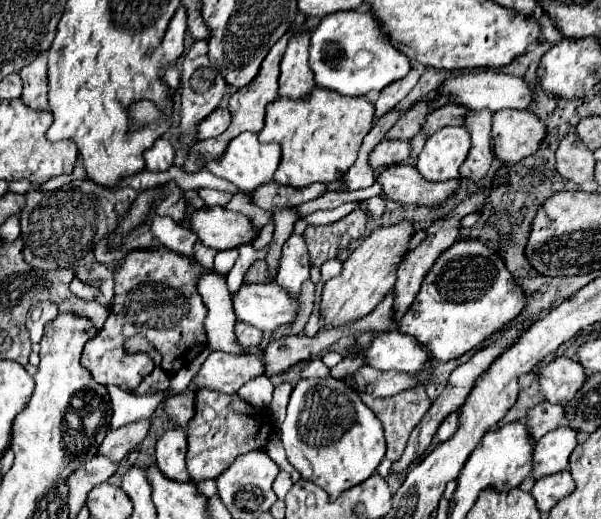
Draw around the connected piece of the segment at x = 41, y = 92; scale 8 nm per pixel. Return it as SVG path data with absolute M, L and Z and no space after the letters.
M46 53L38 55L30 65L22 67L20 77L24 81L22 101L34 109L48 109L48 75Z

